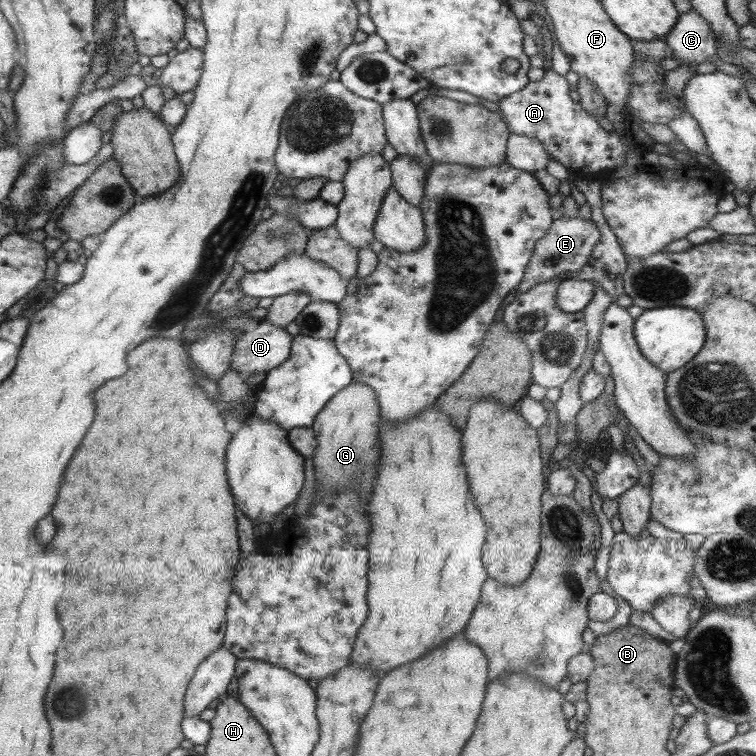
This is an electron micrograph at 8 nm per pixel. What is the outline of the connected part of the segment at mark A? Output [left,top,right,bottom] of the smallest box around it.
[495,68,635,174]

